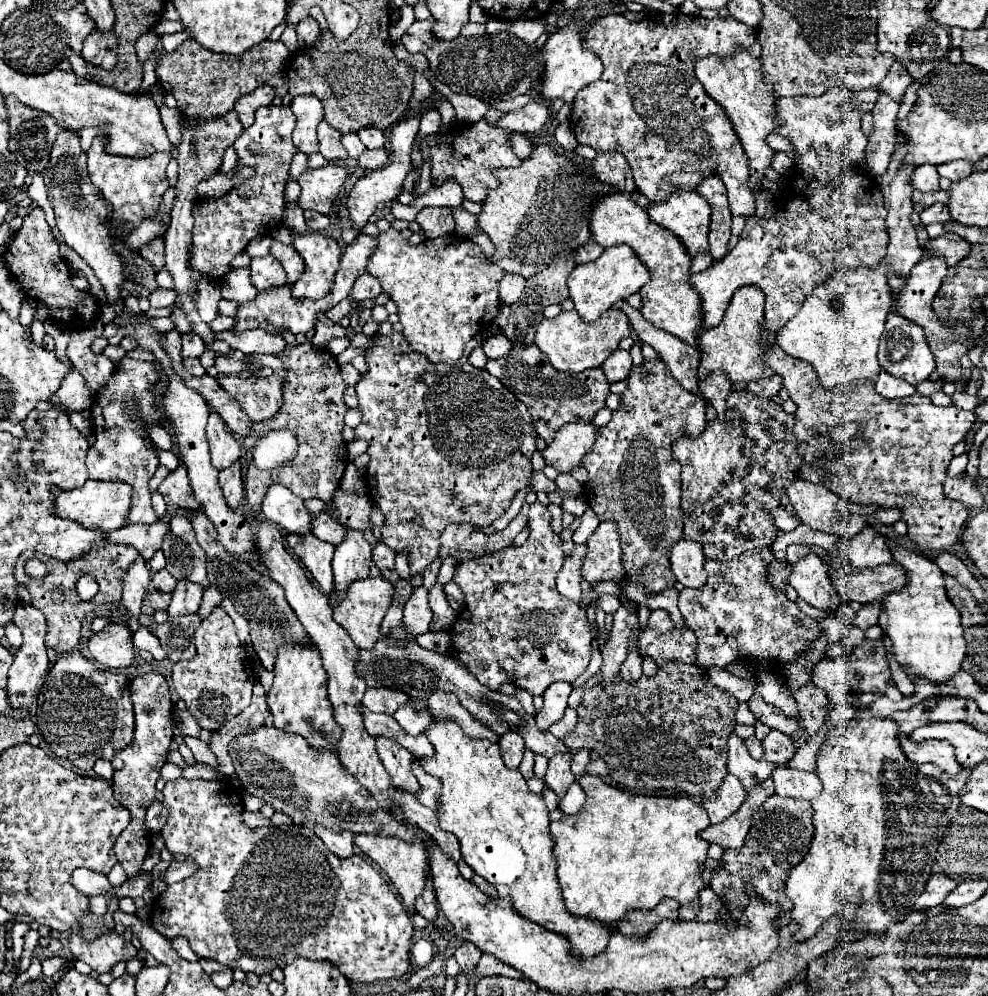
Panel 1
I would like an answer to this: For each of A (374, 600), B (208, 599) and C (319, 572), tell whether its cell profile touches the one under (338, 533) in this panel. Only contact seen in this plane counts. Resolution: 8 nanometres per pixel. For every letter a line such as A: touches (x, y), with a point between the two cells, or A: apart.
A: apart
B: apart
C: touches (322, 540)

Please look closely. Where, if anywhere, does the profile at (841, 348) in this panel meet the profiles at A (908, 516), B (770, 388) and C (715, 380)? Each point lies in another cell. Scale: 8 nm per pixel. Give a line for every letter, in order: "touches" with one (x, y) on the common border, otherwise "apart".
A: touches (816, 370)
B: apart
C: apart

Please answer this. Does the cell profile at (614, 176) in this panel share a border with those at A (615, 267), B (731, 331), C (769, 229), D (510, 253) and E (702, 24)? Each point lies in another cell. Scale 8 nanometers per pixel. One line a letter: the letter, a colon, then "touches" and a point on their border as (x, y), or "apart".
A: apart
B: apart
C: apart
D: touches (601, 179)
E: touches (626, 161)

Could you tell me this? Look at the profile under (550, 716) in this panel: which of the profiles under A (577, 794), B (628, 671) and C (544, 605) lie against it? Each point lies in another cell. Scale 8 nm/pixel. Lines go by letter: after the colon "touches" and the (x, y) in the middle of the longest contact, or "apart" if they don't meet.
A: apart
B: apart
C: touches (554, 682)

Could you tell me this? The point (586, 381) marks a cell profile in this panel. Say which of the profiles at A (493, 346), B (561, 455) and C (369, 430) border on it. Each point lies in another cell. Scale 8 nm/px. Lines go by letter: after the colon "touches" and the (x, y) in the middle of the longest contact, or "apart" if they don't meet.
A: touches (502, 356)
B: touches (566, 424)
C: touches (515, 396)

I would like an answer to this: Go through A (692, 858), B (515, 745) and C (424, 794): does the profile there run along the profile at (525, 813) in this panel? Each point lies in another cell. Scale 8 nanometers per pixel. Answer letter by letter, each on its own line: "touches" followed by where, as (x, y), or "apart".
A: touches (560, 888)
B: touches (503, 759)
C: touches (437, 778)

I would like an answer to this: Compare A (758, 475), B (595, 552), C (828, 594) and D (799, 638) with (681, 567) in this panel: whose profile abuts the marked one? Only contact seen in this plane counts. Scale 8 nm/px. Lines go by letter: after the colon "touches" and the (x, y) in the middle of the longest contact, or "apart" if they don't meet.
A: touches (700, 545)
B: apart
C: apart
D: touches (705, 581)

